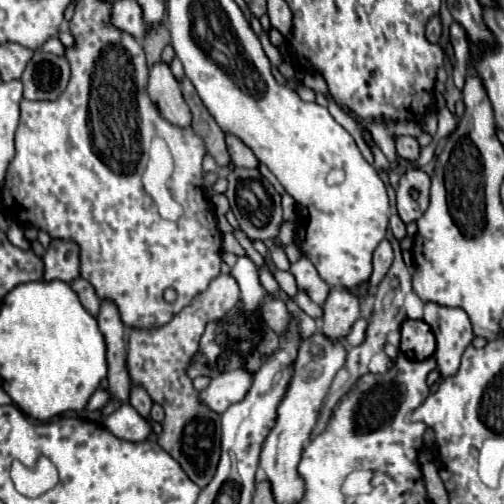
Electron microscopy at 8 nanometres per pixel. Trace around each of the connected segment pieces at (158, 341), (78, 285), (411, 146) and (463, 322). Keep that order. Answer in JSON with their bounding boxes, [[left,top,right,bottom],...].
[[127,275,239,487],[71,277,101,317],[397,137,421,161],[423,303,473,391]]

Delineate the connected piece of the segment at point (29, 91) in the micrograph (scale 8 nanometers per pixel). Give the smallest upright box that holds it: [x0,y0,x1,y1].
[21,51,71,101]

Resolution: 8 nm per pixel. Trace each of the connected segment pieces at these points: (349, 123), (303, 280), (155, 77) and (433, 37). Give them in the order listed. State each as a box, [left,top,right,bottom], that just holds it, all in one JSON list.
[[329,101,373,163],[289,257,331,305],[149,63,191,127],[427,15,443,43]]

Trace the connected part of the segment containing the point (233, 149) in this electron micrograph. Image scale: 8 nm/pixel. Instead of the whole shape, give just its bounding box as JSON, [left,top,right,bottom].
[225,133,259,167]

